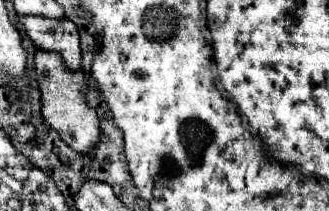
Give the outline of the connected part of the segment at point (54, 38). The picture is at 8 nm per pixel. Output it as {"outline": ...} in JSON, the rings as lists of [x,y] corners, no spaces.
{"outline":[[[19,17],[27,37],[35,47],[43,51],[55,51],[71,69],[81,67],[79,31],[69,19],[47,19],[47,17]]]}

